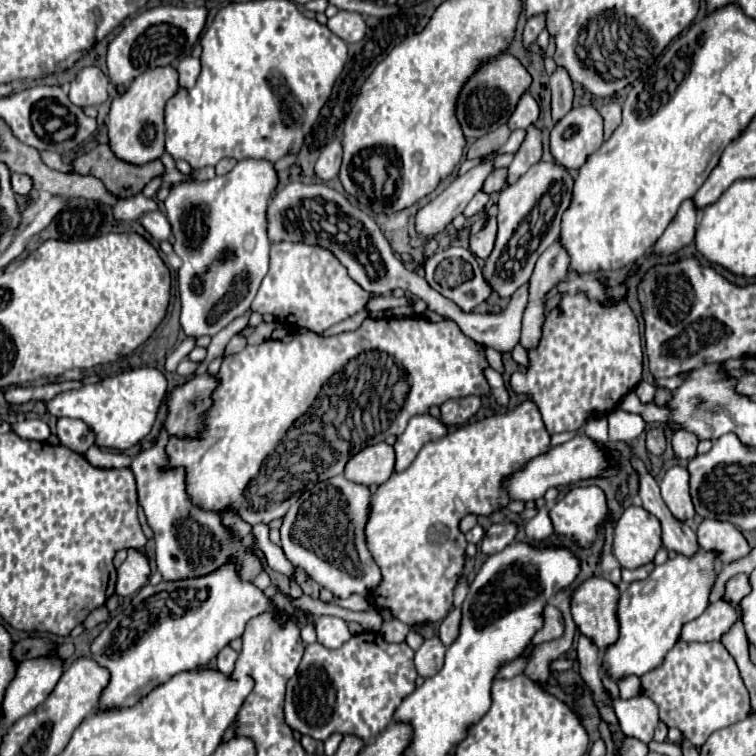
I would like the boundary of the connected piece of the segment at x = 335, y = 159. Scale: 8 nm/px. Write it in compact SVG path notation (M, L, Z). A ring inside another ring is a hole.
M333 140L331 144L325 146L325 150L321 152L317 164L315 164L315 174L327 182L331 178L335 178L339 174L339 166L341 166L341 140Z

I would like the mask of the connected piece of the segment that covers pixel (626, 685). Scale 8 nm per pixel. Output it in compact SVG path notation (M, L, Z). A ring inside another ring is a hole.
M627 676L619 682L619 690L623 698L633 698L637 694L641 694L641 680L637 676Z

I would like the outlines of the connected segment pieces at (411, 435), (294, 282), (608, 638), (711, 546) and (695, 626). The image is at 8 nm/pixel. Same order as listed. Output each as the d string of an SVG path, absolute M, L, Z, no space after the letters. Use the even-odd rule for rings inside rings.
M421 414L409 420L405 432L397 436L393 448L395 448L395 472L403 472L419 454L423 444L431 440L443 438L447 434L447 426L441 424L437 418L429 414Z
M279 242L271 246L269 272L263 278L259 292L251 304L253 312L273 314L277 322L287 326L301 326L311 332L323 332L333 324L357 314L371 296L349 282L347 268L319 246Z
M601 576L587 578L581 586L577 586L571 592L571 616L575 620L575 626L579 628L581 634L593 638L601 652L609 644L613 644L619 636L619 624L617 624L617 614L615 614L617 598L619 598L619 588L613 586L607 578L601 578Z
M703 520L697 528L697 538L703 550L719 552L717 558L721 564L731 564L751 552L745 536L729 522Z
M717 600L717 602L709 604L707 610L699 618L683 624L681 640L685 640L685 642L719 640L739 618L741 618L739 606L735 608L725 600Z

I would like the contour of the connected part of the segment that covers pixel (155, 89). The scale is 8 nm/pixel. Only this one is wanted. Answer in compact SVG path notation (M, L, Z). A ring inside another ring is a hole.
M159 66L155 70L139 74L125 92L113 98L107 128L111 150L115 152L117 158L137 166L161 158L161 154L165 152L163 110L167 100L177 92L177 88L179 88L177 70L173 66Z

